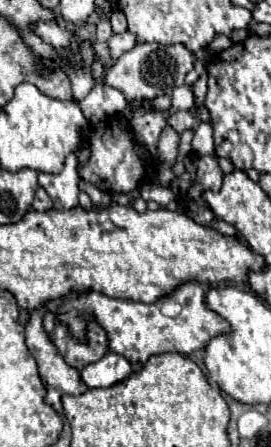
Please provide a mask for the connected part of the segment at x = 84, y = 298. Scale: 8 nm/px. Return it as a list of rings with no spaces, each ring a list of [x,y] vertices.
[[[185,282],[179,288],[175,288],[175,300],[183,306],[179,316],[167,318],[161,314],[161,302],[153,304],[143,304],[143,302],[133,302],[133,300],[119,300],[119,298],[107,298],[105,294],[99,292],[89,292],[81,294],[73,300],[65,300],[61,306],[55,308],[55,320],[75,336],[75,340],[83,340],[87,336],[87,316],[91,316],[105,332],[109,352],[117,352],[125,356],[129,362],[141,362],[145,364],[153,354],[163,354],[163,352],[179,352],[179,354],[191,354],[201,350],[207,340],[219,334],[229,332],[227,320],[221,316],[215,316],[215,312],[207,310],[205,306],[205,288],[199,282]]]

